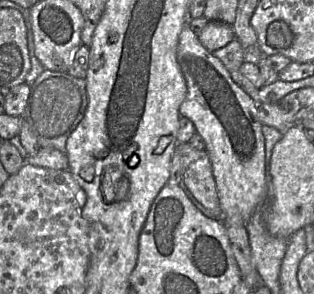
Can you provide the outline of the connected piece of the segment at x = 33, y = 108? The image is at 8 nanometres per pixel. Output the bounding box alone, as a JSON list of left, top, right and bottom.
[21,69,87,152]

